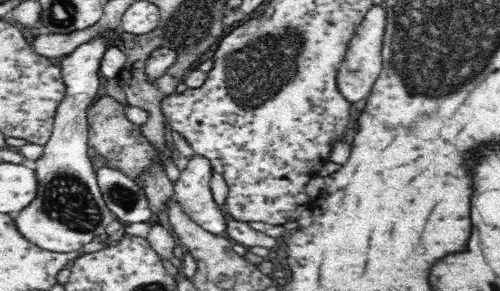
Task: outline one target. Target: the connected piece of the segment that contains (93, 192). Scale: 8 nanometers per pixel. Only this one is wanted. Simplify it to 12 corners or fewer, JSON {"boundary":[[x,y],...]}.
{"boundary":[[114,30],[60,65],[66,92],[16,226],[48,252],[116,219],[96,180],[87,108]]}

